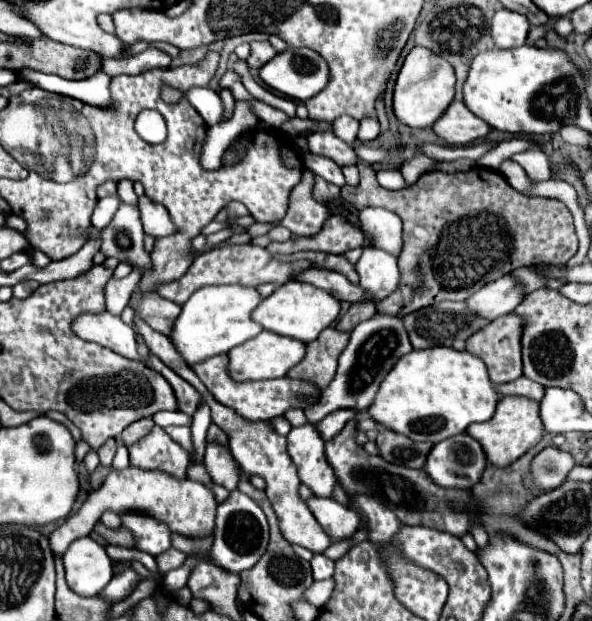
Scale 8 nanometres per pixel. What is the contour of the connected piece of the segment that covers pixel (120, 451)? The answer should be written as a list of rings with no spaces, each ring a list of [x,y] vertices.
[[[117,438],[117,454],[115,454],[115,460],[113,460],[113,468],[121,470],[121,468],[127,468],[127,466],[129,466],[129,450],[123,446],[121,438]]]

